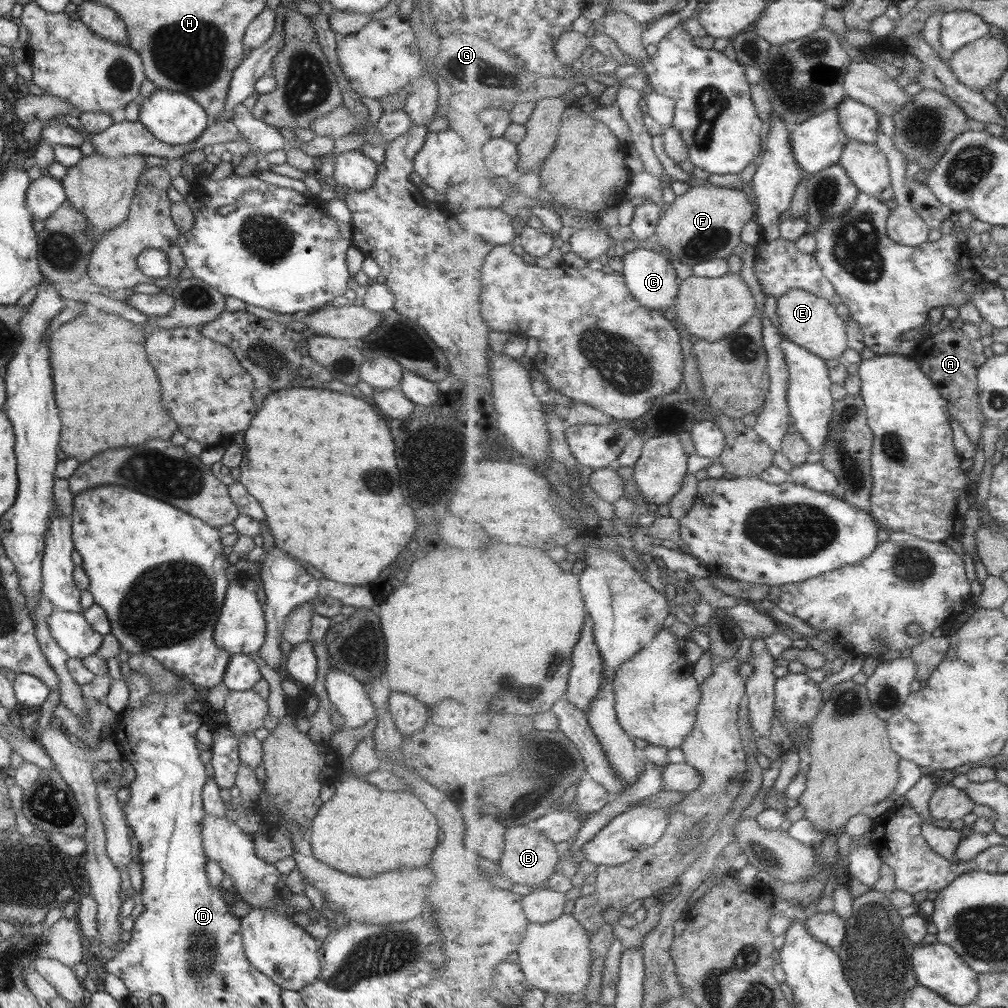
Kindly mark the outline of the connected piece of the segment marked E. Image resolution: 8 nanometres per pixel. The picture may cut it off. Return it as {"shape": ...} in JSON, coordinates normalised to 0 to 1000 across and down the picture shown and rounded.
{"shape":[[[785,287],[772,296],[771,310],[773,326],[778,331],[778,335],[802,345],[818,357],[830,355],[836,359],[834,351],[842,345],[840,323],[822,298],[797,287]]]}

